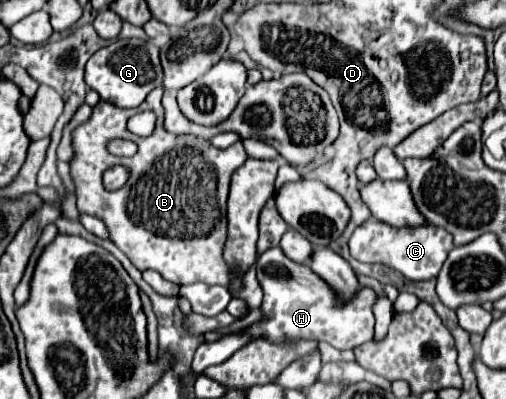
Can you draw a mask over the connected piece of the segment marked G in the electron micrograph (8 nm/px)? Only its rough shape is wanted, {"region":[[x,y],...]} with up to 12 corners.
{"region":[[114,40],[86,64],[88,88],[136,108],[162,84],[150,40]]}

